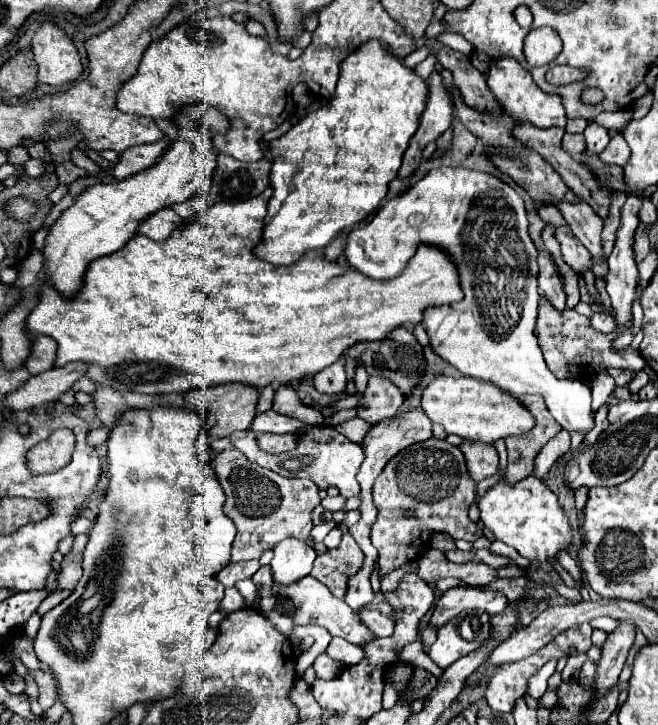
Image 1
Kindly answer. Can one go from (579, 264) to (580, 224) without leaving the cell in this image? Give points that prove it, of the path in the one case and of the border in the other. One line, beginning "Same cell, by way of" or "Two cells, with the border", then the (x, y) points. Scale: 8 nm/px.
Two cells, with the border (566, 224), (568, 228), (571, 228), (575, 237), (581, 241), (584, 248), (587, 248), (593, 262)

